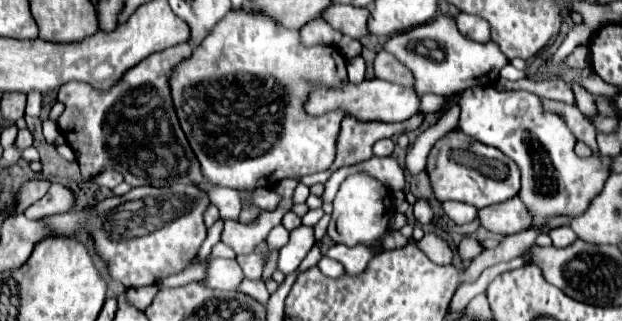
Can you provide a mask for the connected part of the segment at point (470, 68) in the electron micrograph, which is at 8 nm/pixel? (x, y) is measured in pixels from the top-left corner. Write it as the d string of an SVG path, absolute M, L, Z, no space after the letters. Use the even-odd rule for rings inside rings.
M438 16L434 22L416 26L408 32L394 34L384 50L390 52L398 62L402 62L414 76L414 86L418 94L444 94L454 96L470 88L470 84L490 84L494 86L498 80L498 72L508 64L508 58L500 52L494 42L472 42L464 38L454 20L448 16Z

